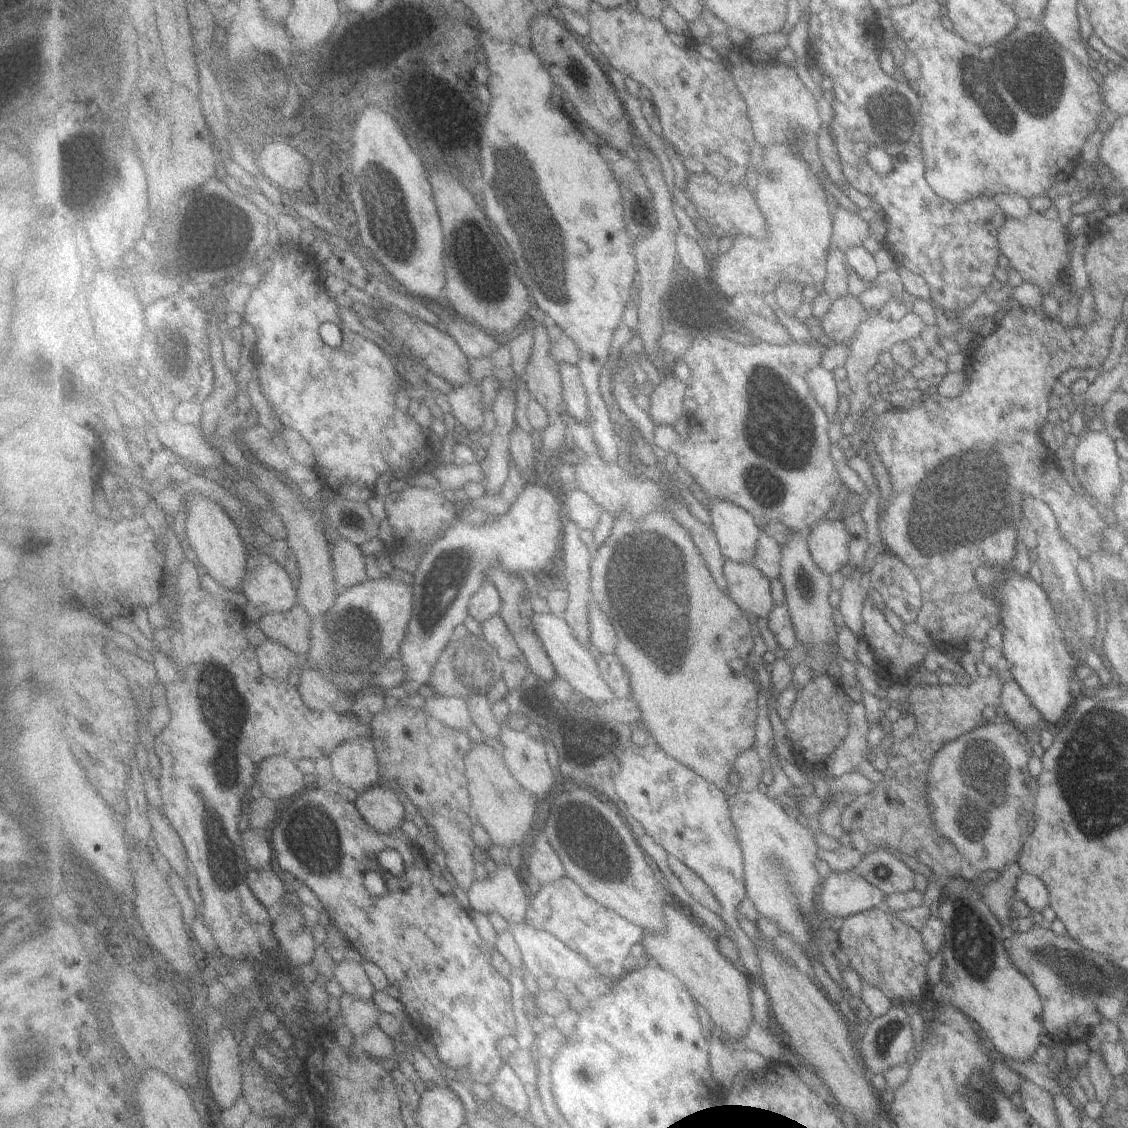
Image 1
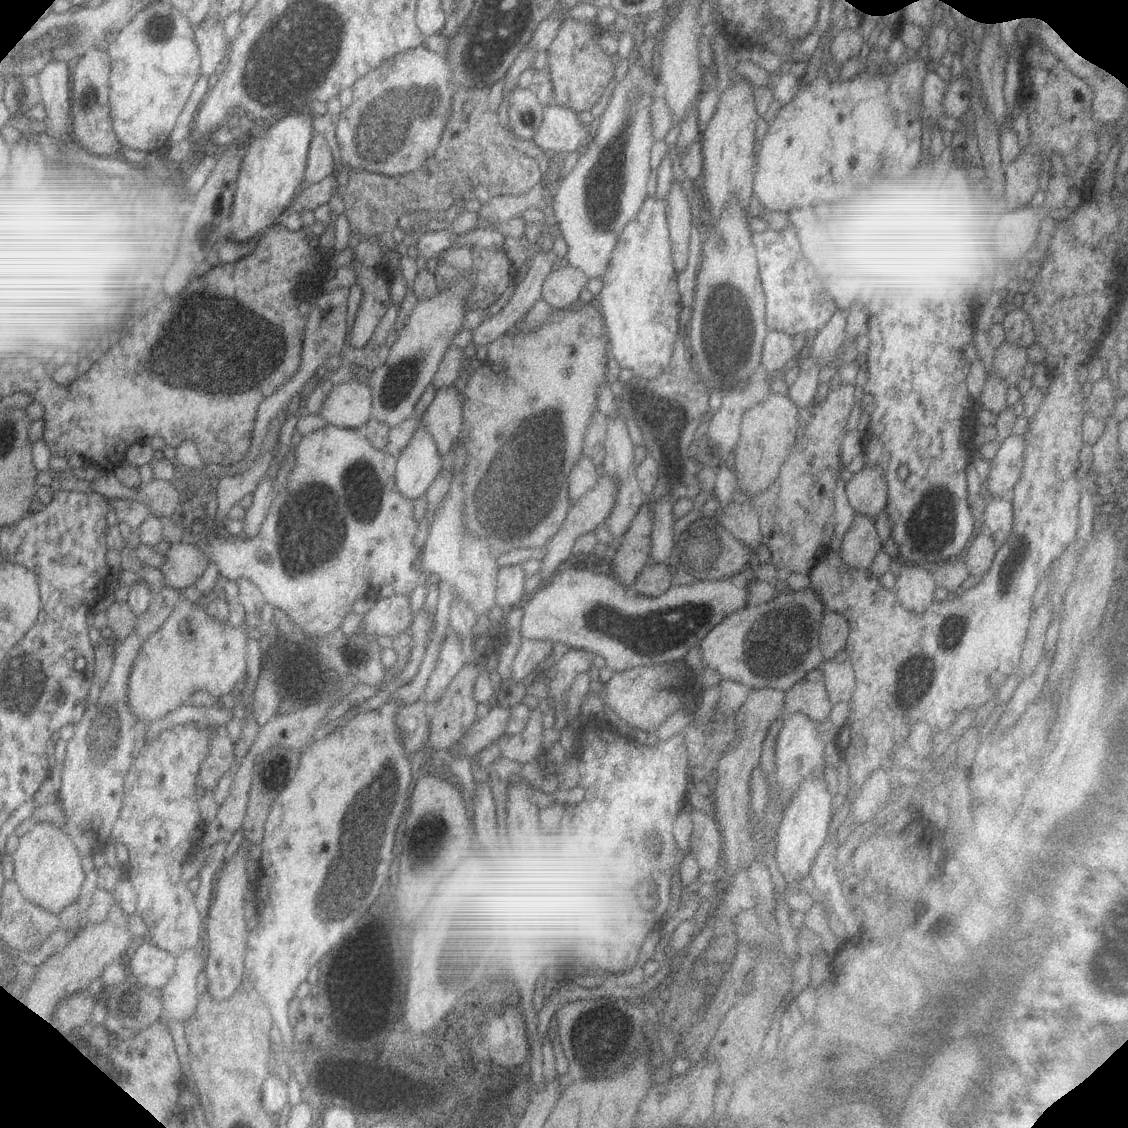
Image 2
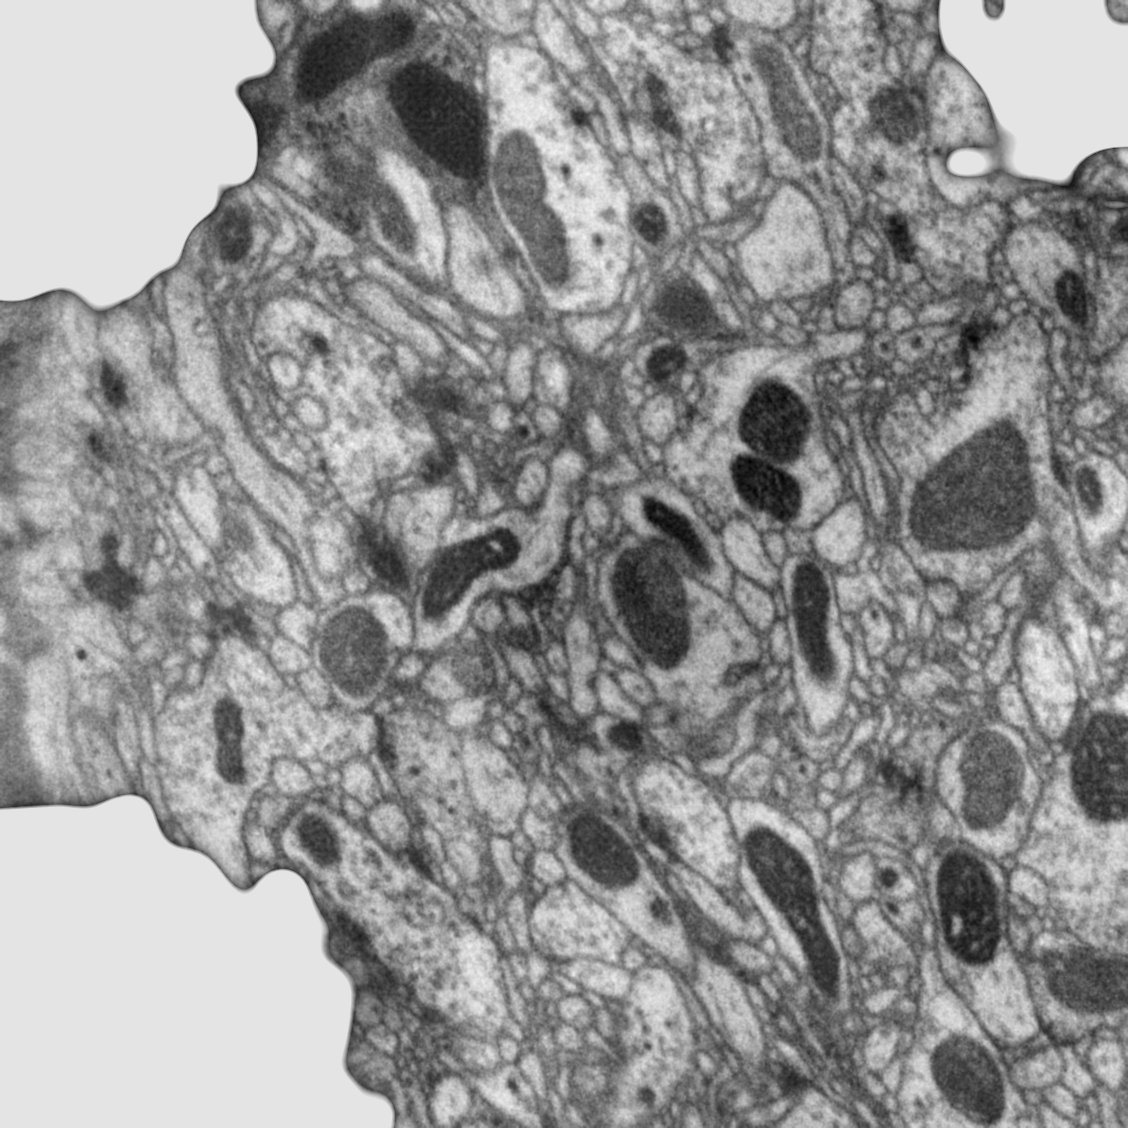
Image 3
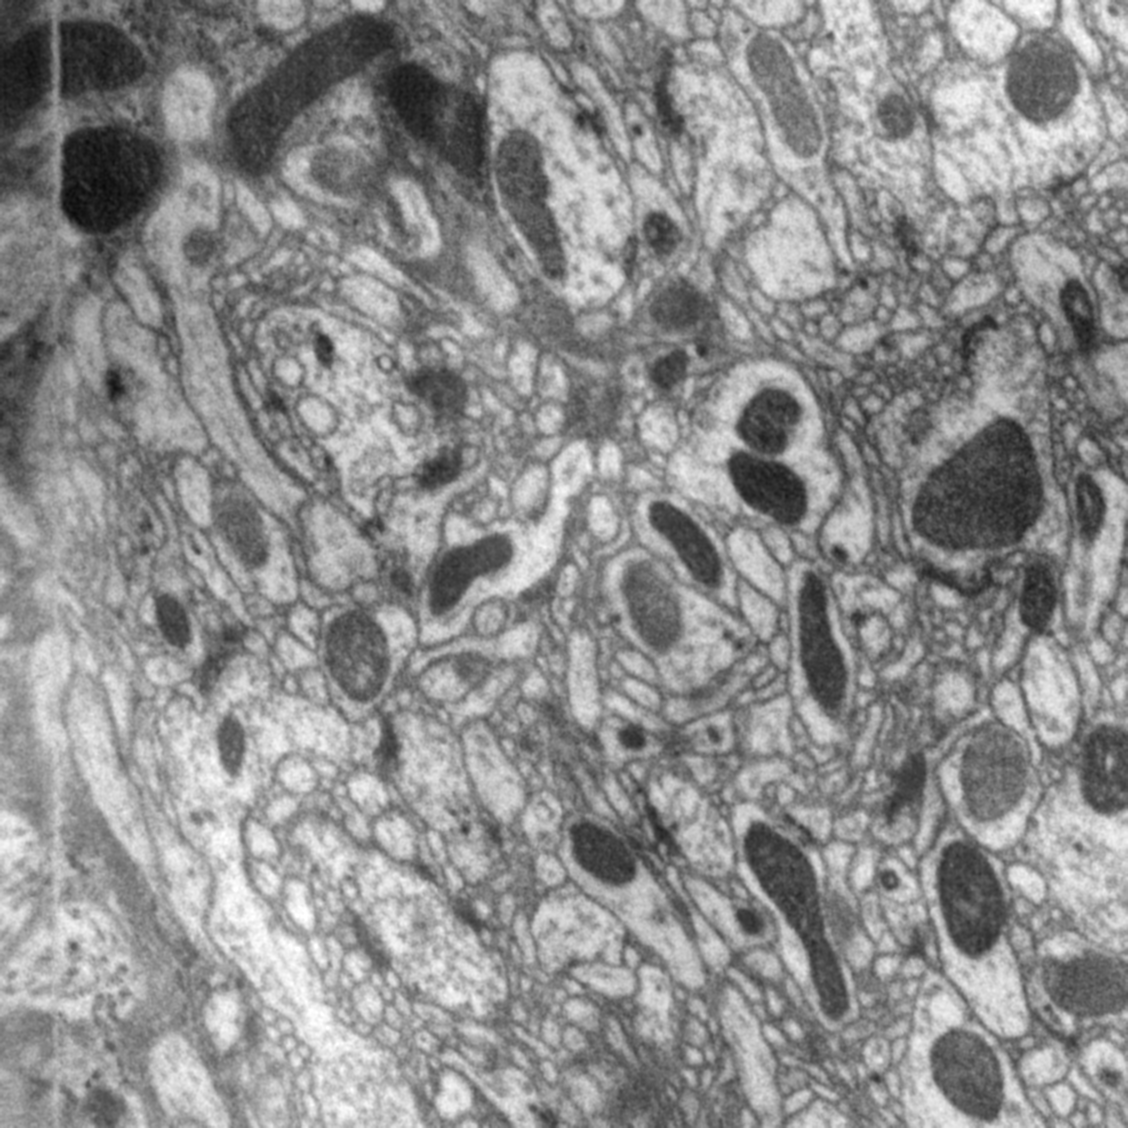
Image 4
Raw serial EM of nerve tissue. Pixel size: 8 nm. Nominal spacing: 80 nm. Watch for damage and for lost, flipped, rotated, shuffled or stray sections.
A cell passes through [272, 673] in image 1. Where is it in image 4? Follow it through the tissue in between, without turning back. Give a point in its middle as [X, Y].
[294, 656]

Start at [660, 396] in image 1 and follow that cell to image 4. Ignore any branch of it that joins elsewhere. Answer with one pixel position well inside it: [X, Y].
[657, 426]

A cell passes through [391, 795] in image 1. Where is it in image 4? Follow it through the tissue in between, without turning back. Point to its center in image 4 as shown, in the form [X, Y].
[393, 833]

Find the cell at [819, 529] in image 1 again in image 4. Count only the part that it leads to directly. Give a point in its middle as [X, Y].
[850, 532]

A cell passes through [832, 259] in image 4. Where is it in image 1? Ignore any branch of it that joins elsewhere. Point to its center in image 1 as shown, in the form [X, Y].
[800, 226]

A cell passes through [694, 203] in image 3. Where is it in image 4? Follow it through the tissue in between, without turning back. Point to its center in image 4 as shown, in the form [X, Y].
[682, 162]

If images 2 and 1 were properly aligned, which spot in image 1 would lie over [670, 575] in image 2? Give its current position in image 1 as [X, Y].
[477, 626]

